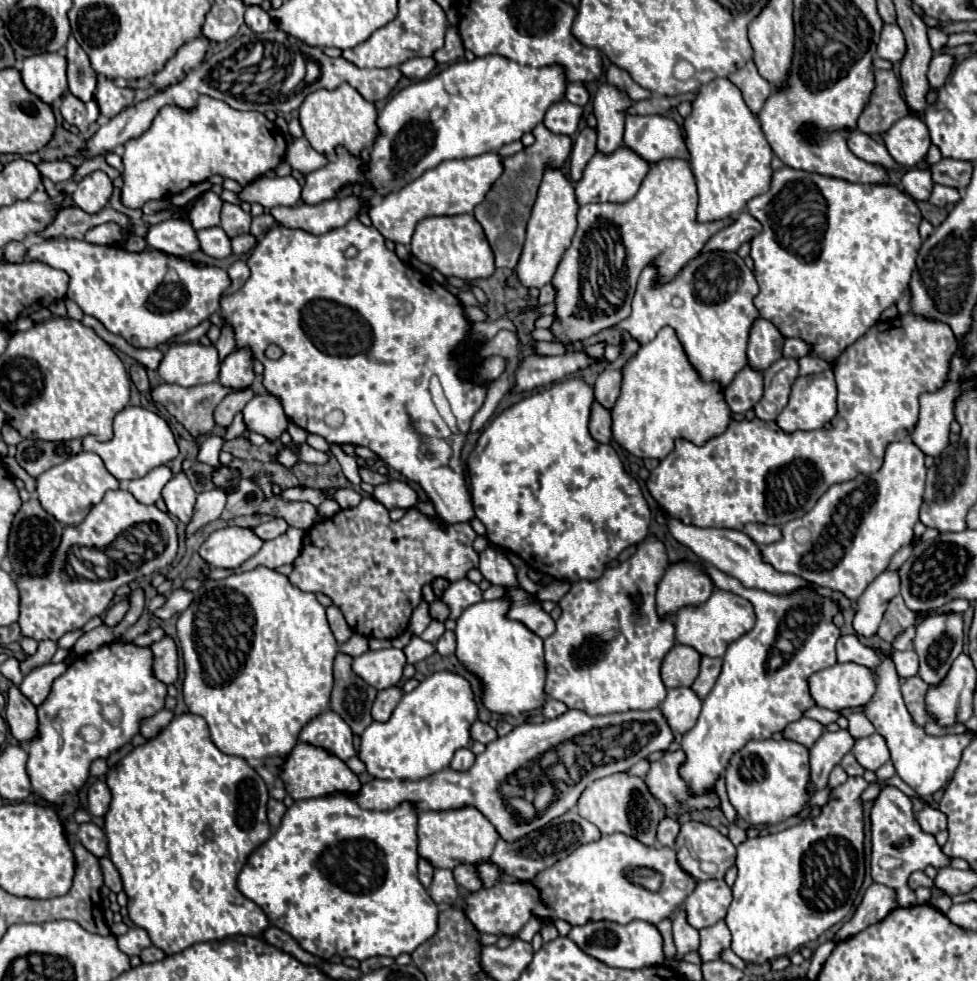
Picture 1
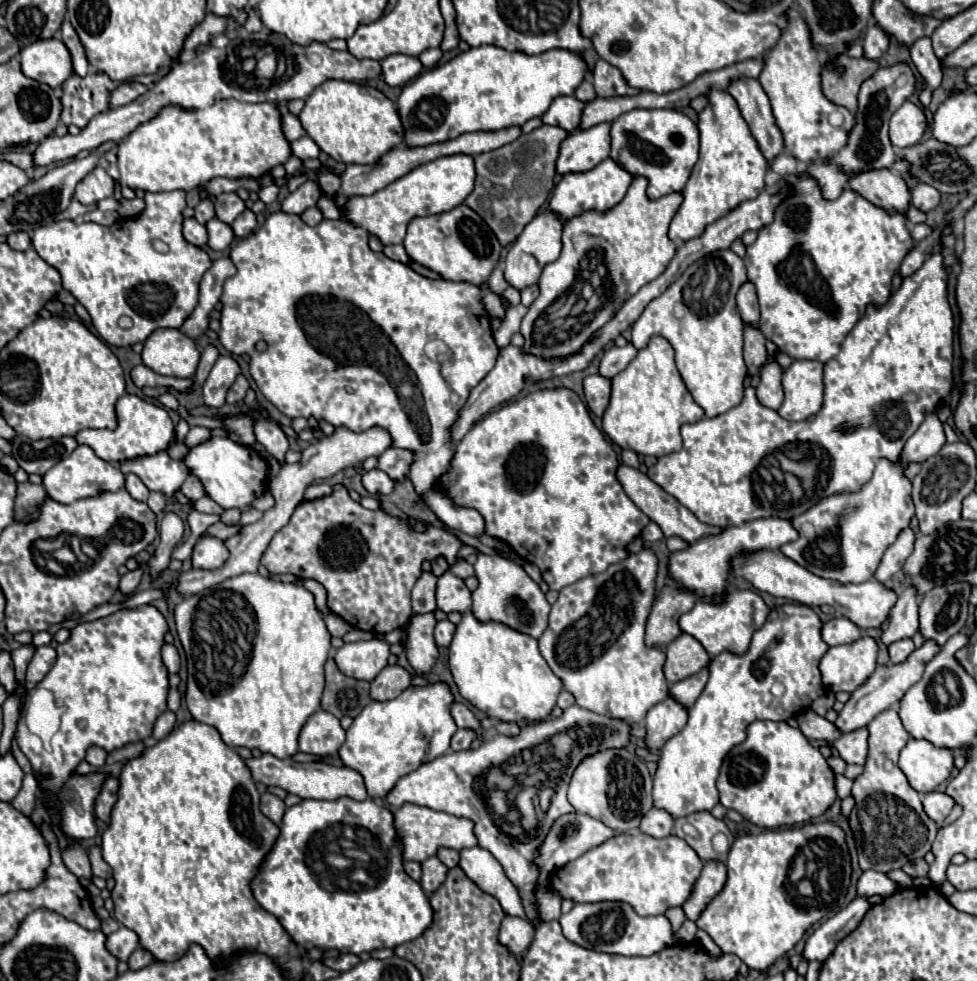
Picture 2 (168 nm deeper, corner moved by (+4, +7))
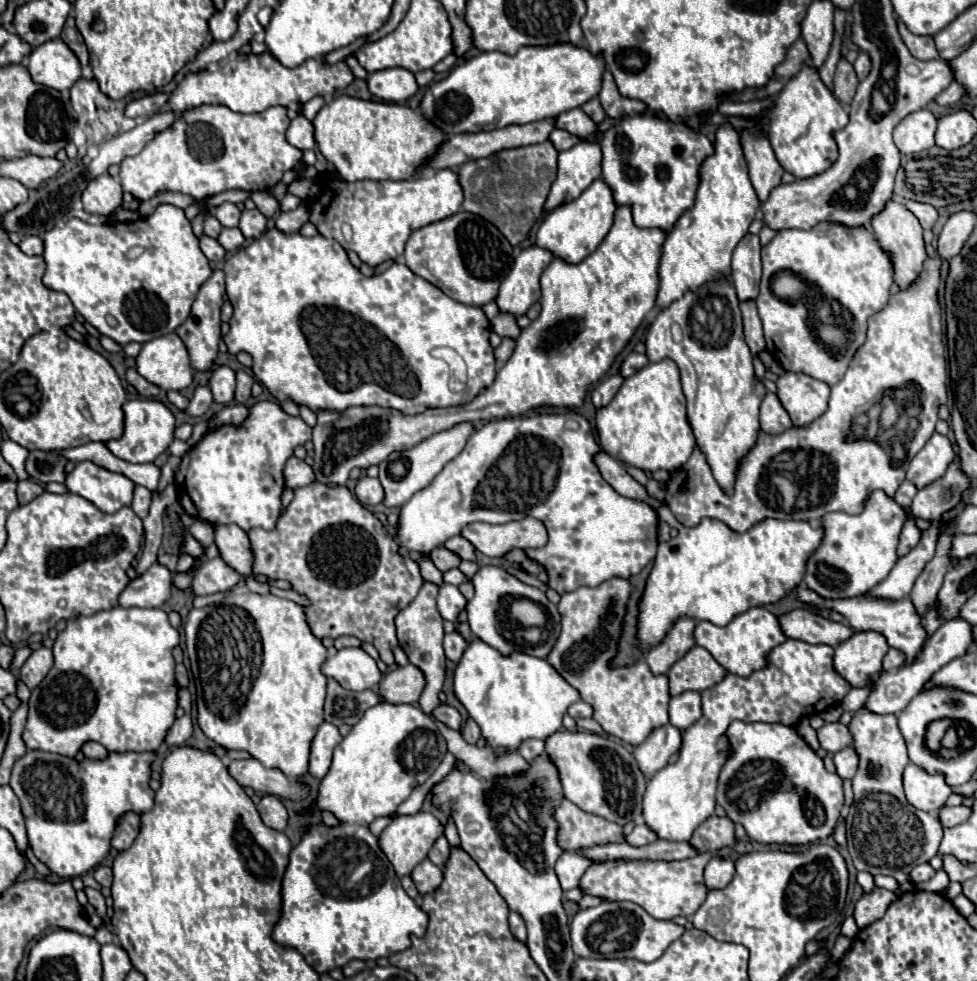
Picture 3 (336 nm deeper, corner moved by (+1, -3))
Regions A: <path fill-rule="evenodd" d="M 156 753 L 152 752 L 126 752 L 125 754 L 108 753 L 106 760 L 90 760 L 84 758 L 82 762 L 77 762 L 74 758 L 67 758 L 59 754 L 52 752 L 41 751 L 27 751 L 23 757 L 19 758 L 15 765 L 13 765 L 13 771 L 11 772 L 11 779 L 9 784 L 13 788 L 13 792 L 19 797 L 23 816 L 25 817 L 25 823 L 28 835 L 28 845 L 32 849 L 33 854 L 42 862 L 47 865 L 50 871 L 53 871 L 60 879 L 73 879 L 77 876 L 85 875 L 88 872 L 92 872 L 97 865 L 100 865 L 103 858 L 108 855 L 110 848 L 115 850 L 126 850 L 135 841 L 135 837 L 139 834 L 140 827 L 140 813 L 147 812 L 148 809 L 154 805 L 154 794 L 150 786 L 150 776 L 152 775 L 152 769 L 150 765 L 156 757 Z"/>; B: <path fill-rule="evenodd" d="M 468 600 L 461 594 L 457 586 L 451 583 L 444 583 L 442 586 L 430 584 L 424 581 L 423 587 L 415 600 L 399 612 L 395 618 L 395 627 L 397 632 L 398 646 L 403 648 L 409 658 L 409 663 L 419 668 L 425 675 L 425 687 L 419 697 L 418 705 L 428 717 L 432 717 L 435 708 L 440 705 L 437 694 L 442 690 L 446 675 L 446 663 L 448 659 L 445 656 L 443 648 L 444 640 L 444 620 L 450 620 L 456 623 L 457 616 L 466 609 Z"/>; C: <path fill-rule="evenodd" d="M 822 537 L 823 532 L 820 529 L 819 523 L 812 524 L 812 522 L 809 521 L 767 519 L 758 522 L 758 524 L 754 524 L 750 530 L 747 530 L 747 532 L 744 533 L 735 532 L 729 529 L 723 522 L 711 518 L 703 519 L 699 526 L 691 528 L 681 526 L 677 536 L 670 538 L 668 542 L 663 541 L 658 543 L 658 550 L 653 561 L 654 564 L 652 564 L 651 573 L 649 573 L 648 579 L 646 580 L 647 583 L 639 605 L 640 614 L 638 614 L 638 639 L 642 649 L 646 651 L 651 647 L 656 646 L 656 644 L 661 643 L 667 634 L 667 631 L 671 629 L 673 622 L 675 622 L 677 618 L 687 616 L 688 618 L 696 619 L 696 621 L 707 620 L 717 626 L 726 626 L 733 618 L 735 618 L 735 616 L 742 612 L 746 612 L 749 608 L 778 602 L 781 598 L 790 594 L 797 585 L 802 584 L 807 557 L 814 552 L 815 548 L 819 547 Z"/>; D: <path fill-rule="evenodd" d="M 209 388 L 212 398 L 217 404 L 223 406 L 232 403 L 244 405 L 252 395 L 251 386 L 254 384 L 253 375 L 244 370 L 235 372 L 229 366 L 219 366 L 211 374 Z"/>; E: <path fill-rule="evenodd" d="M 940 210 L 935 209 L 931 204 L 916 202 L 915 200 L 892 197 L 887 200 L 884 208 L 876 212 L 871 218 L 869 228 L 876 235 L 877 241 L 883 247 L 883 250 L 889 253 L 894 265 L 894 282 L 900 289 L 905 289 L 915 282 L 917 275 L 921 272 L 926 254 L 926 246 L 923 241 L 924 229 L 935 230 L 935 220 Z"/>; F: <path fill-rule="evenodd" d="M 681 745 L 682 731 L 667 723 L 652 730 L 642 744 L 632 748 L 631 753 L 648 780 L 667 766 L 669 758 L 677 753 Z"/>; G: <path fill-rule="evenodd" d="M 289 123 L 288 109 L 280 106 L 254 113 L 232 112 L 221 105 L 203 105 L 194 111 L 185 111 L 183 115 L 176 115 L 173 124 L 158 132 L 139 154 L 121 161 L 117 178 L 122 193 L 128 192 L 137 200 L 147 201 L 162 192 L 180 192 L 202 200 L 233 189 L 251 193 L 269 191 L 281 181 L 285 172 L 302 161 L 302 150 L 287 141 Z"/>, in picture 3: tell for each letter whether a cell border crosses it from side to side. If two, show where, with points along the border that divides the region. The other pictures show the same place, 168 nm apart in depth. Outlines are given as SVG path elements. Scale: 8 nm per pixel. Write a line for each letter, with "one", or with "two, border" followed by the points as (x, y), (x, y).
A: two, border (139, 815), (135, 811), (128, 810), (115, 820), (109, 842), (111, 846)
B: two, border (439, 587), (435, 604), (436, 610), (443, 620)
C: one
D: two, border (236, 372), (235, 387), (234, 402)
E: two, border (901, 200), (913, 214), (924, 228)
F: one
G: one

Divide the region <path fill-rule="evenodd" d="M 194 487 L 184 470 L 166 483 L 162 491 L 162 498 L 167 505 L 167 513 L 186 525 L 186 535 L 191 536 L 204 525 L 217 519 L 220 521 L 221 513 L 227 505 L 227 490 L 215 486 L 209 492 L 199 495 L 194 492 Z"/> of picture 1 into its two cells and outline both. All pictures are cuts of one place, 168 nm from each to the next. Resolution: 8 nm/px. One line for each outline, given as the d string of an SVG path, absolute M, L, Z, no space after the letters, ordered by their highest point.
M184 470L166 483L162 491L162 498L167 505L167 513L184 525L192 521L193 511L197 500L197 493Z
M215 486L209 492L202 492L197 495L192 521L186 526L186 535L191 536L200 529L206 528L204 525L217 519L220 521L221 513L227 505L227 490Z

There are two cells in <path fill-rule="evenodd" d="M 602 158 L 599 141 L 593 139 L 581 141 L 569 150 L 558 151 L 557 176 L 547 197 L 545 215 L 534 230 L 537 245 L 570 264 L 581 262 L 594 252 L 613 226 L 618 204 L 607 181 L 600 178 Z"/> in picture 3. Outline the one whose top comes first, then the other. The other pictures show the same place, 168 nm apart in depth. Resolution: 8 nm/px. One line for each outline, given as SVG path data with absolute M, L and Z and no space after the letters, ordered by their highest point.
M584 140L569 150L558 151L558 171L544 211L574 200L601 177L603 154L599 141Z
M601 178L594 180L579 197L564 201L564 204L556 205L556 208L545 212L534 230L534 236L537 232L534 242L541 248L547 248L553 253L553 257L563 258L570 264L581 262L599 247L611 230L617 207L607 181Z

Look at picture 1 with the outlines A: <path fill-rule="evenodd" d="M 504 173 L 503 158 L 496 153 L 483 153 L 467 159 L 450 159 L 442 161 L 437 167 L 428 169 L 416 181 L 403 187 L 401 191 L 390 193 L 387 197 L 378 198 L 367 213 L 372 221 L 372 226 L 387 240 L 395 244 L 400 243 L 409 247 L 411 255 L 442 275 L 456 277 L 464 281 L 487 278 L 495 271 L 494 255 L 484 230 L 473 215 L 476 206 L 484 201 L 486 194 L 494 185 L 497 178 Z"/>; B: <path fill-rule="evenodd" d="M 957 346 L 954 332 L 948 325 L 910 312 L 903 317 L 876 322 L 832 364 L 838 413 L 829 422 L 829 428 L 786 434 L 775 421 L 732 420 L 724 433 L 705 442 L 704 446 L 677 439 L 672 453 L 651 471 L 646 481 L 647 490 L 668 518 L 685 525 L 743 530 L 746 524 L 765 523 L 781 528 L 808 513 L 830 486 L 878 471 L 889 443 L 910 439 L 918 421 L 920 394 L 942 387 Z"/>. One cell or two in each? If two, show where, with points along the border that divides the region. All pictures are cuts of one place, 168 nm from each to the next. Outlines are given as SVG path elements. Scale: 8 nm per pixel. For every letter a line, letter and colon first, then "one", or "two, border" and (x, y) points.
A: two, border (472, 214), (468, 212), (453, 215), (426, 216), (415, 226), (410, 240), (410, 247)
B: one

